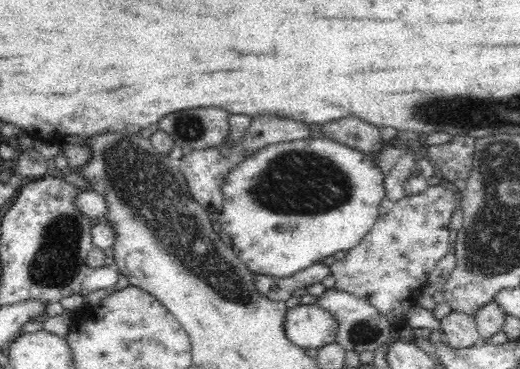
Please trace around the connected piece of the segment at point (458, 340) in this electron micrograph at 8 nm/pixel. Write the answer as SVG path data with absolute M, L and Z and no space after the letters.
M452 311L441 320L443 337L453 348L466 348L480 343L475 316Z

